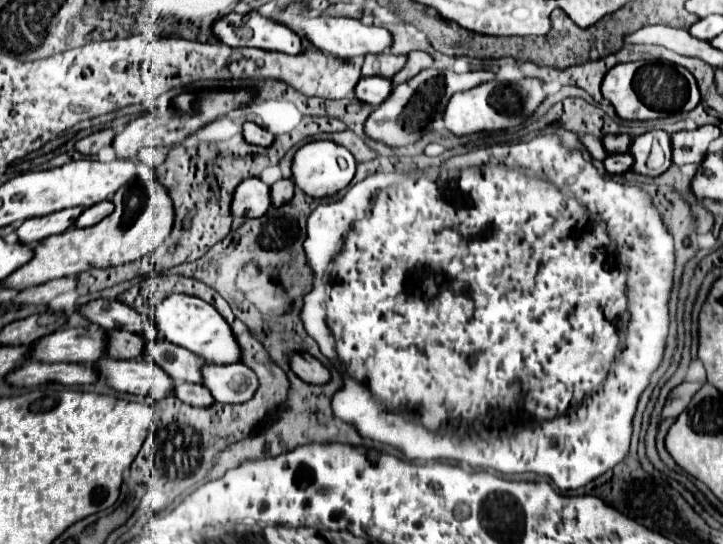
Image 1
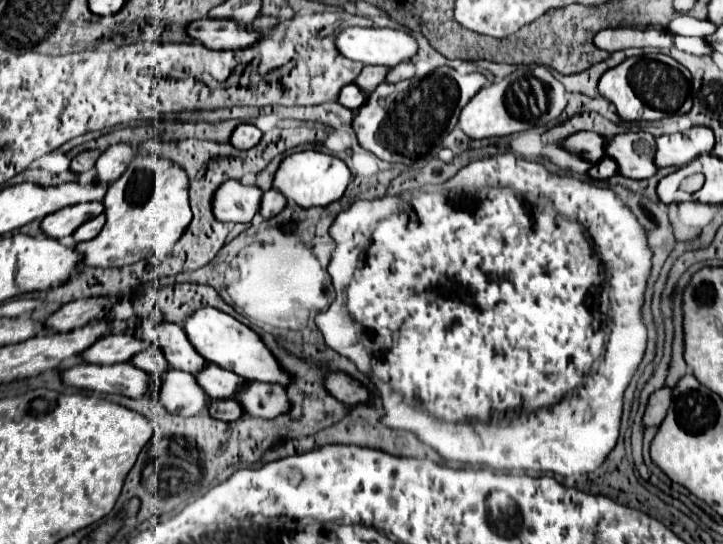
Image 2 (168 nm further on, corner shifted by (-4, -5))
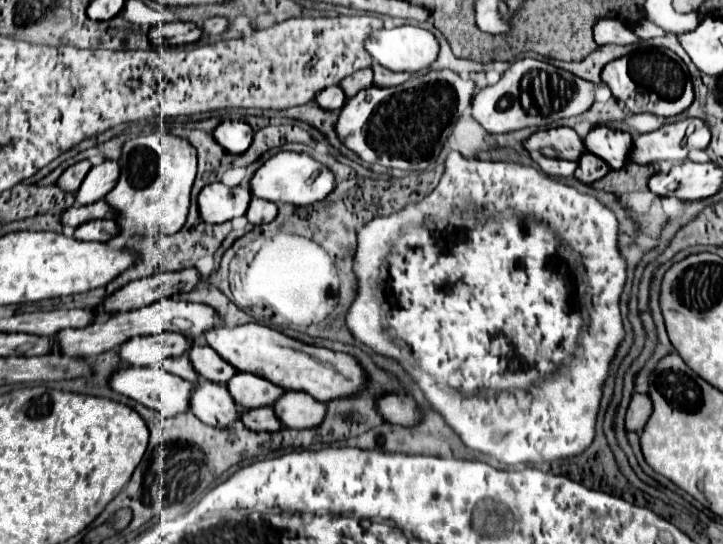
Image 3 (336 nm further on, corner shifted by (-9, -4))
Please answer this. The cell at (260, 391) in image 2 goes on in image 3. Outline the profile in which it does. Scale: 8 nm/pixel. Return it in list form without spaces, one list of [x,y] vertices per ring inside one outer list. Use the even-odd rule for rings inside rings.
[[[286,390],[272,404],[272,410],[274,410],[276,418],[282,422],[282,426],[302,430],[302,428],[318,426],[324,418],[326,406],[322,402],[314,400],[310,394]]]

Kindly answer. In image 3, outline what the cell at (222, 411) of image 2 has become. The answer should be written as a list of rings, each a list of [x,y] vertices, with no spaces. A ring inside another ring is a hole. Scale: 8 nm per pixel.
[[[250,408],[240,414],[240,422],[256,432],[276,432],[282,428],[280,420],[270,408]]]

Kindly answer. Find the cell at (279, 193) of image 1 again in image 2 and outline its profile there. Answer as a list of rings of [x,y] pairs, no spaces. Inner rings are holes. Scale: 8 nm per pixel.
[[[269,189],[269,191],[265,191],[263,197],[261,197],[259,215],[261,215],[263,219],[271,219],[271,217],[275,217],[277,213],[281,213],[281,211],[285,209],[285,205],[287,205],[287,199],[281,197],[277,191]]]

